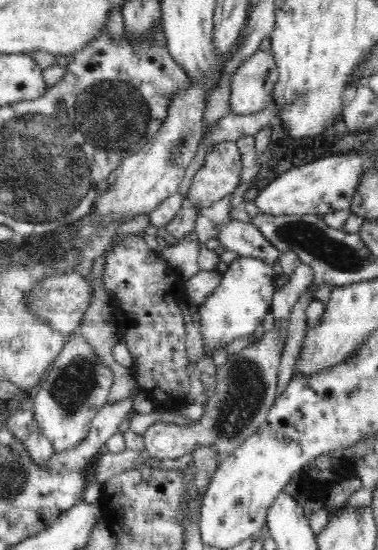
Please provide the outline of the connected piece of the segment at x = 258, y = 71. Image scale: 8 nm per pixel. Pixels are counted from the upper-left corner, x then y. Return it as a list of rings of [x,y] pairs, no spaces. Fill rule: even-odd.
[[[259,50],[247,57],[231,77],[231,92],[229,95],[230,111],[236,115],[258,113],[266,109],[273,101],[273,89],[279,79],[279,71],[270,51]]]

